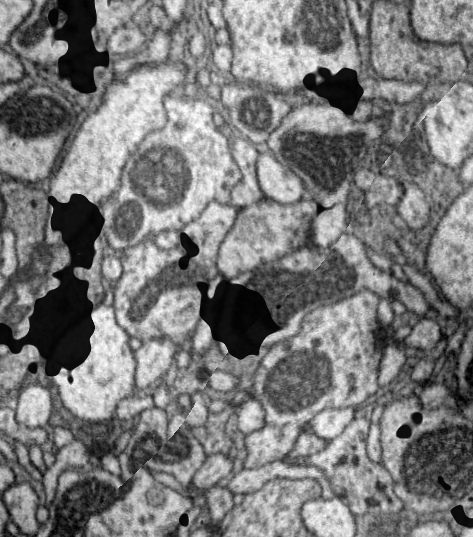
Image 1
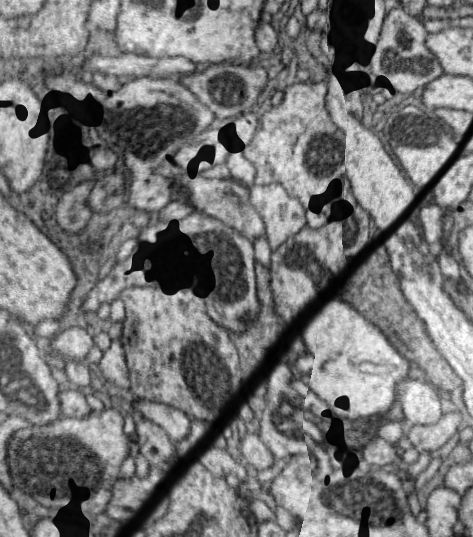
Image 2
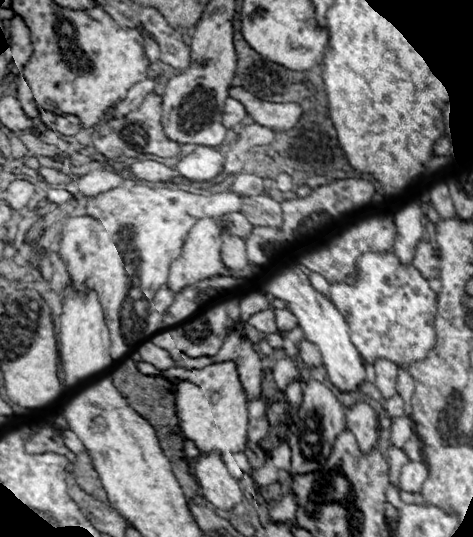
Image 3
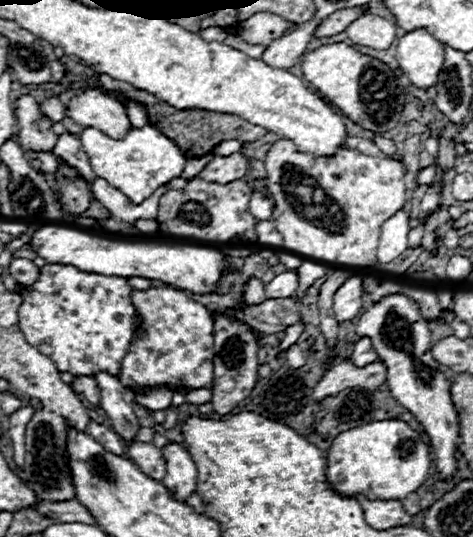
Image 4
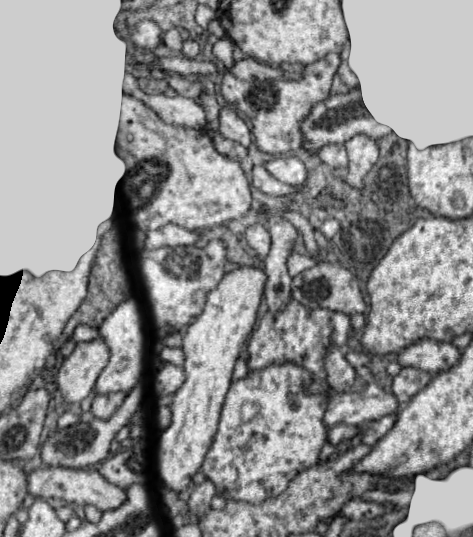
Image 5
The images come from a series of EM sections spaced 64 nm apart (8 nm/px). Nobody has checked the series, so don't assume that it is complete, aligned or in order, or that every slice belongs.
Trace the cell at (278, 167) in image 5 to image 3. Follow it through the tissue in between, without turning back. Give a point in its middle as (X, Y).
(206, 162)

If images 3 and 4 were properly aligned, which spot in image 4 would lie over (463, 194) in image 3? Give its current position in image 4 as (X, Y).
(95, 459)

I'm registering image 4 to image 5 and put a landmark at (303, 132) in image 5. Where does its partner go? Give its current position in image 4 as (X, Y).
(387, 309)

